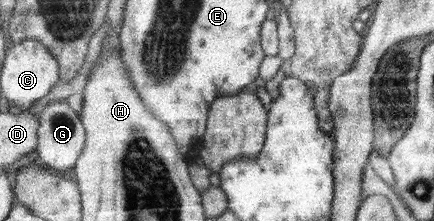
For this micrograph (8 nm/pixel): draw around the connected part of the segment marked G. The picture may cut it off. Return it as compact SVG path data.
M65 99L52 101L42 110L38 129L40 143L36 152L48 169L60 174L66 174L69 170L73 170L85 150L86 138L86 127L82 118L67 105Z

